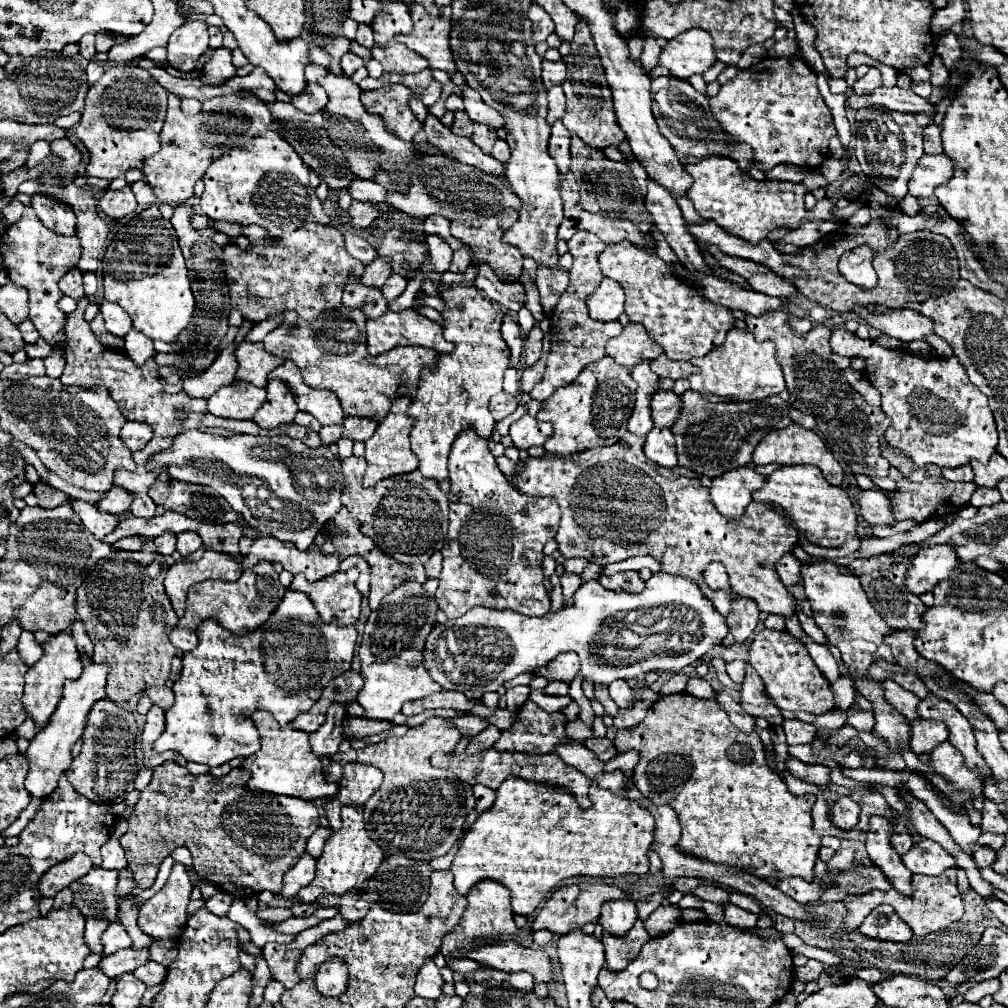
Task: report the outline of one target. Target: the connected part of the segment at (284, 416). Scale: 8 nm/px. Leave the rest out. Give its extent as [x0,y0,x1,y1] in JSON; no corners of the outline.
[254,380,298,428]

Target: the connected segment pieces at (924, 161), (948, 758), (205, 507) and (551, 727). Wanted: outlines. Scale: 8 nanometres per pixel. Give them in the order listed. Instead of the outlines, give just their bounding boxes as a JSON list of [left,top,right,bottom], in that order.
[[908,154,954,198],[930,742,982,796],[148,472,242,524],[494,700,568,754]]

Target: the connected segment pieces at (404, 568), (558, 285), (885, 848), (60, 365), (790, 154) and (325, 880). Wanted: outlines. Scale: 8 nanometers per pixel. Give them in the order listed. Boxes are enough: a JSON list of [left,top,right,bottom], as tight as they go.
[[364,546,426,610],[536,268,568,316],[866,816,914,896],[46,350,64,378],[710,56,836,172],[298,804,384,904]]

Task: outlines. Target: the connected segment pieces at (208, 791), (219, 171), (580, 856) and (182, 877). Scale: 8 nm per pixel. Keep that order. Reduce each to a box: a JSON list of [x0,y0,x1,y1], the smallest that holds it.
[[120,762,318,900],[200,130,330,232],[452,776,652,916],[138,864,192,940]]

